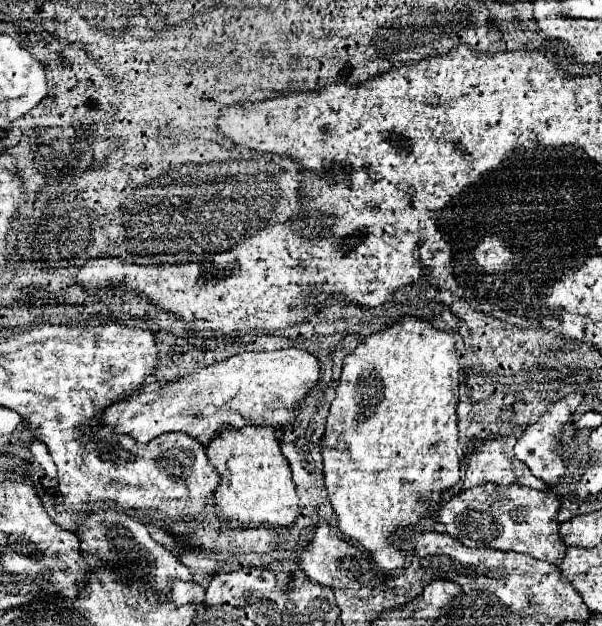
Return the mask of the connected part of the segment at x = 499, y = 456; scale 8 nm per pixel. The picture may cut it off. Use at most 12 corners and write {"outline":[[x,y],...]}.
{"outline":[[513,435],[483,441],[461,492],[485,483],[547,489],[513,455]]}

